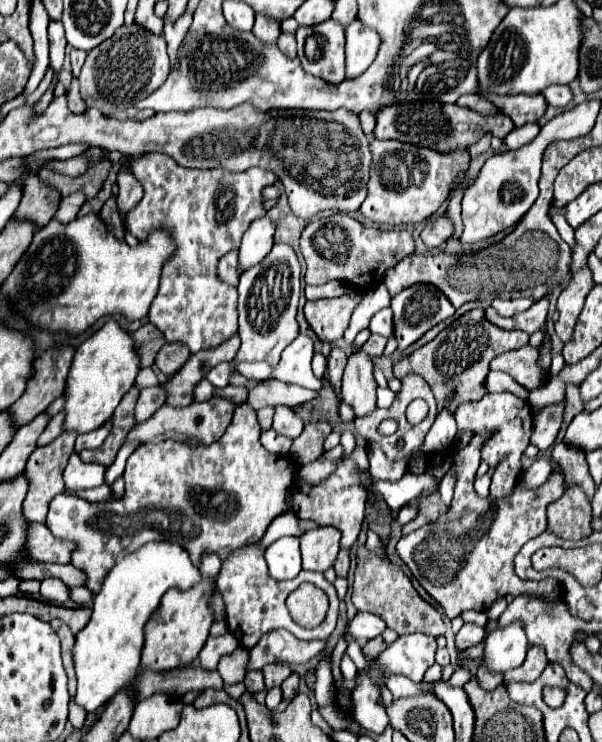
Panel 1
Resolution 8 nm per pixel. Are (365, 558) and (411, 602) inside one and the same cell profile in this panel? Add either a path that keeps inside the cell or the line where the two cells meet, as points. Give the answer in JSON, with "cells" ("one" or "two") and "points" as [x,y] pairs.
{"cells":"one","points":[[383,588]]}

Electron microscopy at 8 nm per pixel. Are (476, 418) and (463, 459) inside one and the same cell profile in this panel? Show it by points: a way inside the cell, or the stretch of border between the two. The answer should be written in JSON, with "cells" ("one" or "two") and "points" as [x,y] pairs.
{"cells":"two","points":[[475,434],[483,434],[485,432],[491,433],[491,435],[487,437],[487,441],[483,443],[483,447],[481,447],[482,460]]}

